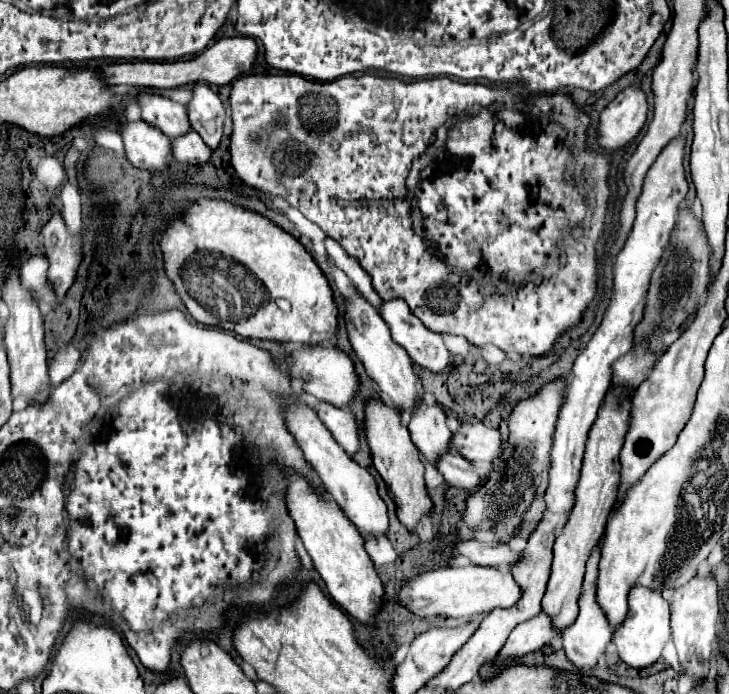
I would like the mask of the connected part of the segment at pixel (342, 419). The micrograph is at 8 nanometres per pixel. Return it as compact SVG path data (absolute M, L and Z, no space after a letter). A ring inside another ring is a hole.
M320 402L318 418L324 422L324 426L332 432L334 440L348 454L356 454L360 450L358 422L356 422L356 416L350 412L350 408L336 408L328 402Z

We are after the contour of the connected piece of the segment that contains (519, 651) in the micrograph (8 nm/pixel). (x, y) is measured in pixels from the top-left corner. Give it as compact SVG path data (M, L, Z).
M540 612L538 616L534 616L532 620L528 622L522 622L518 624L512 634L508 636L504 648L500 650L496 662L500 660L510 660L510 658L520 658L524 654L530 654L530 652L536 652L540 650L542 646L550 644L550 640L556 636L558 632L552 628L550 624L550 618Z

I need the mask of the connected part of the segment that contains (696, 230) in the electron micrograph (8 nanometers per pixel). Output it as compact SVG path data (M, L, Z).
M680 206L678 212L678 226L670 236L668 246L664 248L664 256L660 258L660 264L652 272L648 300L644 308L644 316L640 320L640 326L634 328L634 346L640 344L640 340L648 334L652 336L652 348L656 352L666 352L672 342L676 342L686 328L688 320L696 314L698 306L706 298L706 288L710 284L710 252L708 240L702 230L702 220L686 206Z

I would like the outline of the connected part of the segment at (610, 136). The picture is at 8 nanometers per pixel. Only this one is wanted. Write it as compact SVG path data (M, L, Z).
M640 84L622 90L600 114L598 144L608 150L626 146L648 118L648 100Z

